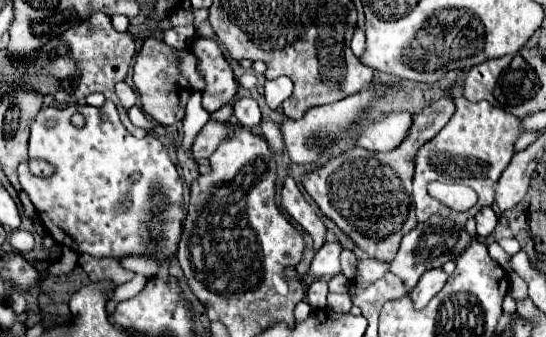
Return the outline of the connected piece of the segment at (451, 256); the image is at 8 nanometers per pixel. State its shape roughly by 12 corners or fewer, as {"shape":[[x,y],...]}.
{"shape":[[435,215],[403,237],[389,271],[407,293],[471,237]]}

